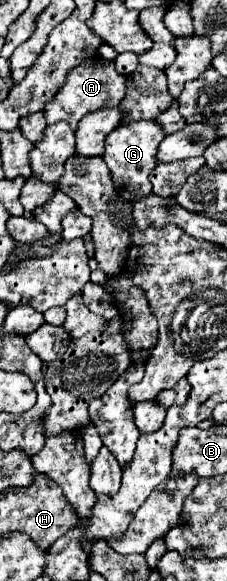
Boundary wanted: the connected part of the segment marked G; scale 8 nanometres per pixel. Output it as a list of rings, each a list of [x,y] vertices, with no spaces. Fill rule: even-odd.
[[[138,122],[138,124],[124,124],[118,126],[114,132],[106,136],[106,150],[102,154],[104,162],[108,164],[112,172],[112,182],[118,190],[118,194],[128,202],[138,202],[142,196],[152,194],[152,184],[148,180],[150,172],[156,168],[154,152],[158,144],[162,142],[162,128],[158,128],[158,122]]]

